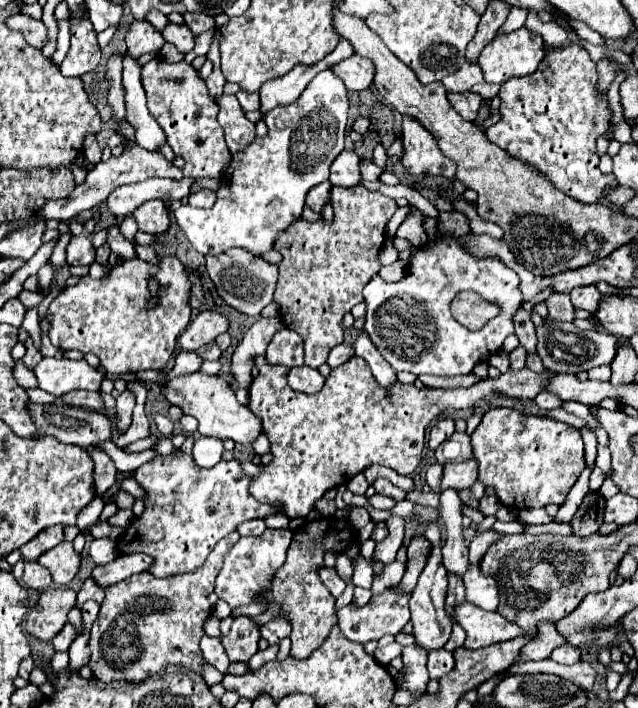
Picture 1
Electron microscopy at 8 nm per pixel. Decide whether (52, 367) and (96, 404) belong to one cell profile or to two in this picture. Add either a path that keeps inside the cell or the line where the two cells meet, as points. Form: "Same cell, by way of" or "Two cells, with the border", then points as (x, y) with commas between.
Two cells, with the border (61, 399), (64, 395), (66, 395), (66, 393), (75, 390), (100, 392)

